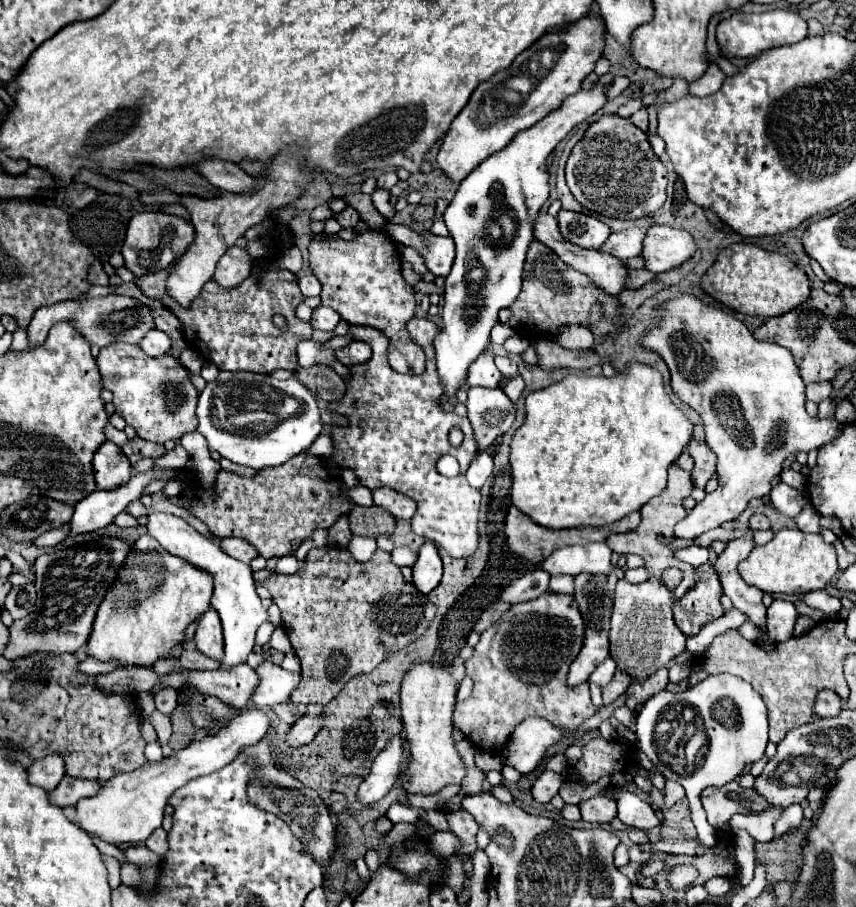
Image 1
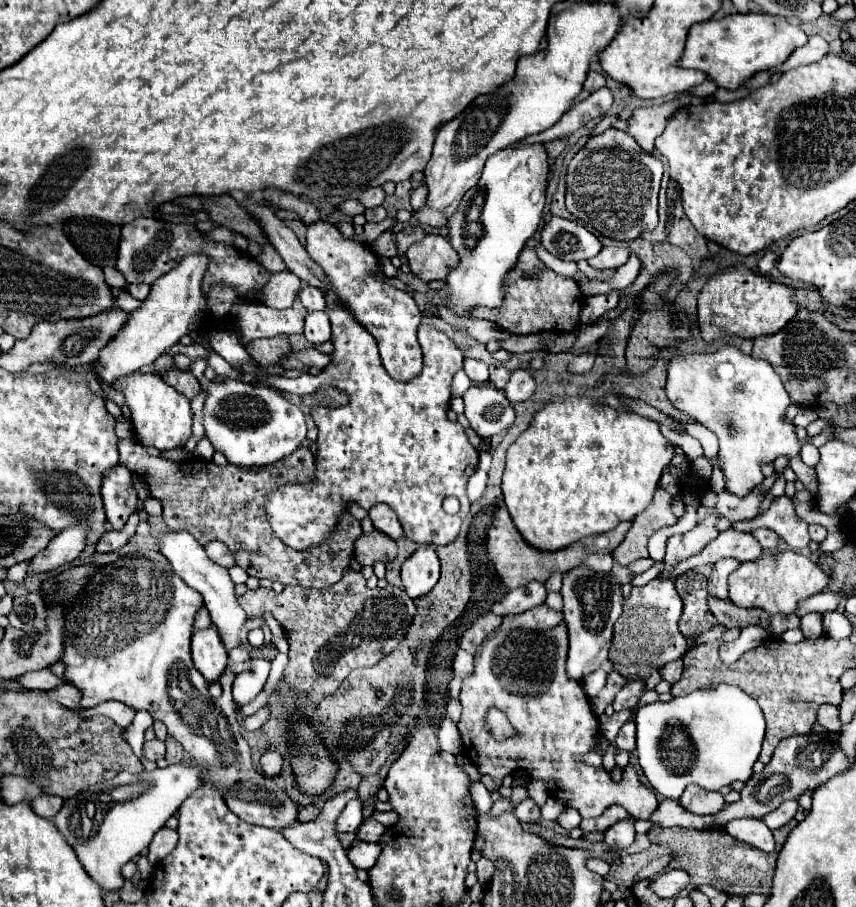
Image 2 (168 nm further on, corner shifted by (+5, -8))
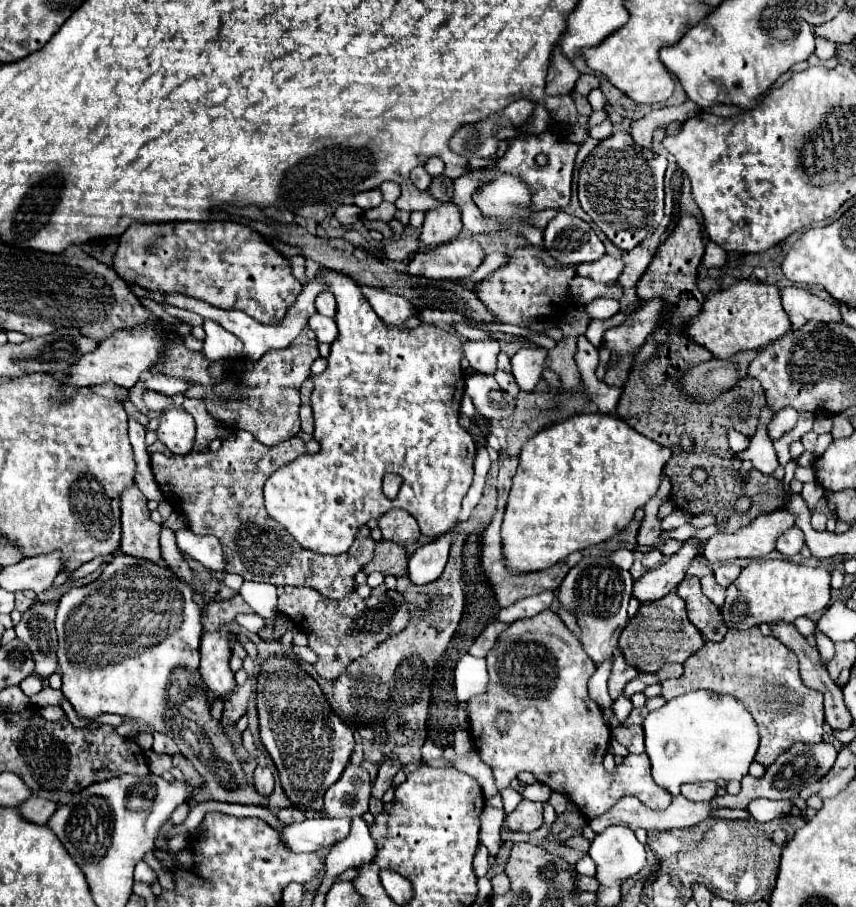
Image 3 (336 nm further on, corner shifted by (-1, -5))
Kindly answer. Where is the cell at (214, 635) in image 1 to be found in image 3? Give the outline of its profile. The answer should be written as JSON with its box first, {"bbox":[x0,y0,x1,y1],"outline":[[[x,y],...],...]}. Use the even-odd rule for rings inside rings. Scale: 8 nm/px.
{"bbox":[200,631,236,697],"outline":[[[204,631],[200,643],[200,675],[210,691],[218,697],[230,695],[236,687],[234,673],[230,671],[232,647],[228,635],[222,631]]]}

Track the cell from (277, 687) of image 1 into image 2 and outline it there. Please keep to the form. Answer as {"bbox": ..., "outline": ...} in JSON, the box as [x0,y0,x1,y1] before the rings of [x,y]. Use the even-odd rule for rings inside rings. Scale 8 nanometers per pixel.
{"bbox":[232,658,270,706],"outline":[[[262,658],[260,660],[254,660],[252,670],[240,672],[240,676],[236,676],[234,686],[232,686],[234,700],[240,706],[244,706],[250,700],[254,700],[256,694],[264,688],[264,682],[268,678],[268,672],[270,672],[270,662],[268,660],[262,660]]]}

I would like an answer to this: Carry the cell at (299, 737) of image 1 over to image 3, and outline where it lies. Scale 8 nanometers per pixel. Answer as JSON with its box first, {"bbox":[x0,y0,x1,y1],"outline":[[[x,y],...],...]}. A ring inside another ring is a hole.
{"bbox":[254,767,274,795],"outline":[[[256,767],[254,771],[254,787],[258,787],[258,793],[270,795],[274,789],[274,775],[270,767]]]}

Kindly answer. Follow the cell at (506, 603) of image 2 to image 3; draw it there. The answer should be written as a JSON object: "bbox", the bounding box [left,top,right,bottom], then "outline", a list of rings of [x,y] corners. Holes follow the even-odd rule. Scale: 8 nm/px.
{"bbox":[498,591,554,623],"outline":[[[542,591],[538,595],[518,599],[514,605],[500,609],[498,619],[504,621],[504,623],[514,623],[514,621],[524,619],[524,617],[534,617],[540,611],[548,609],[550,603],[552,603],[552,599],[554,599],[554,591]]]}

